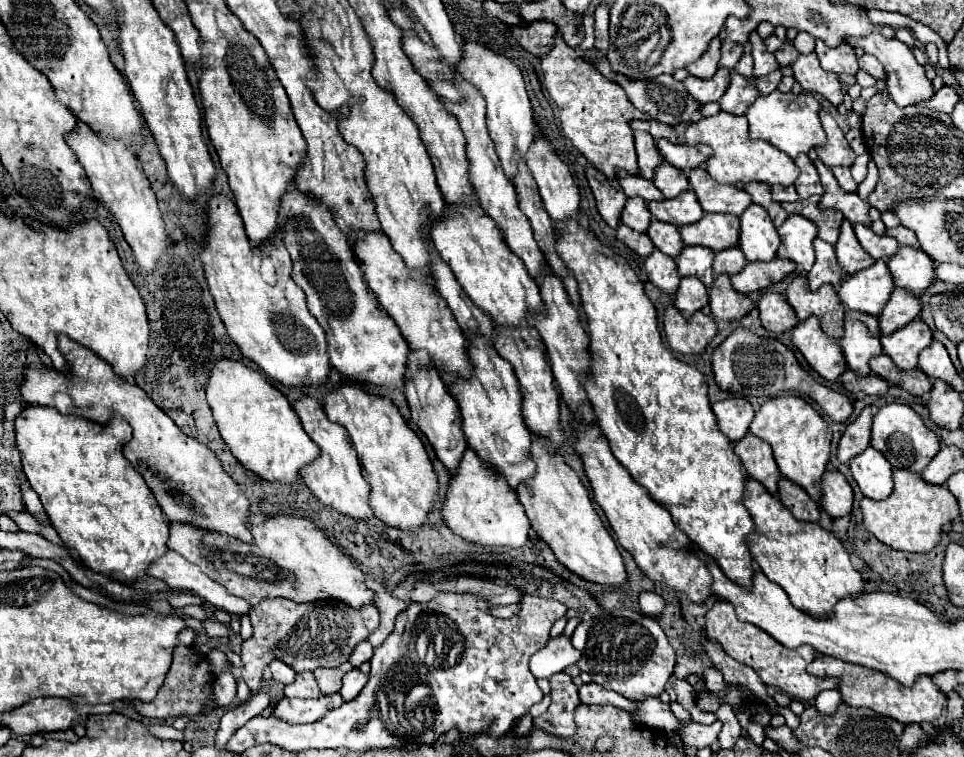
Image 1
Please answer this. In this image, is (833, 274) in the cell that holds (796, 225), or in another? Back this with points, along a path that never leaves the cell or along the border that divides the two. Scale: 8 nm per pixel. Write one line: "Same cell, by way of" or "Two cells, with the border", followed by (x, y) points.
Two cells, with the border (804, 273), (807, 273), (813, 267), (815, 261), (813, 240), (817, 237)

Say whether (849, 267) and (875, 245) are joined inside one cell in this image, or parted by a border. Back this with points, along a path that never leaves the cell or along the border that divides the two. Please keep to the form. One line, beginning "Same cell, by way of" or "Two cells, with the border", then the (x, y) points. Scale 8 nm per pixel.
Two cells, with the border (852, 223), (855, 234), (857, 235), (857, 238), (859, 239), (861, 246), (865, 249), (865, 252), (868, 252), (876, 261)

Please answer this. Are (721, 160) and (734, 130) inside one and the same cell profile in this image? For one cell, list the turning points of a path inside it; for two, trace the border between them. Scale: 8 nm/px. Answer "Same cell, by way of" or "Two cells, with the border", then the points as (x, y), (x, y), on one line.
Same cell, by way of (734, 148)

